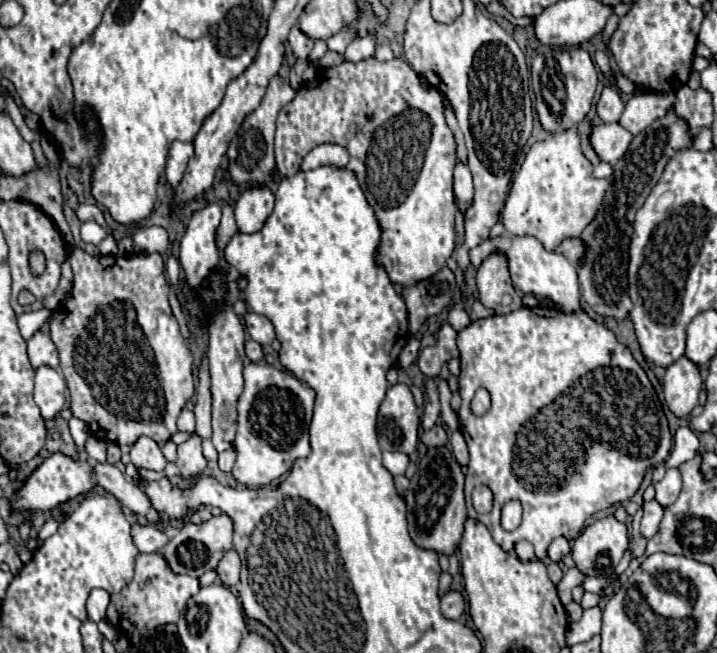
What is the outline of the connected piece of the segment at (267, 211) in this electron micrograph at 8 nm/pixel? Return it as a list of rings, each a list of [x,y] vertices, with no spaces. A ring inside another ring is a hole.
[[[268,186],[246,188],[234,204],[236,224],[240,232],[246,234],[258,232],[264,220],[272,214],[272,208],[274,208],[274,194]]]

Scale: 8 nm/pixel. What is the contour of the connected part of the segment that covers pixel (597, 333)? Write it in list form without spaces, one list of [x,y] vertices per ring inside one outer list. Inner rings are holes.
[[[522,306],[510,314],[494,314],[494,316],[476,320],[464,330],[460,330],[458,350],[460,350],[460,362],[462,362],[460,378],[458,378],[462,406],[458,412],[458,420],[460,420],[460,430],[470,450],[468,476],[466,476],[466,486],[464,486],[468,516],[474,520],[480,520],[490,530],[494,542],[498,542],[506,552],[510,552],[518,540],[528,540],[534,546],[536,556],[544,560],[548,546],[554,538],[564,536],[566,540],[574,540],[580,534],[582,524],[592,514],[612,504],[626,502],[628,498],[632,498],[638,486],[642,484],[646,470],[668,458],[668,452],[672,448],[670,430],[666,430],[668,422],[646,372],[632,358],[630,350],[624,344],[616,342],[616,336],[606,326],[592,320],[586,312],[564,314],[552,306],[550,308]],[[478,388],[486,388],[492,398],[490,410],[482,416],[474,416],[470,410],[470,400],[474,398],[474,392]],[[546,404],[548,408],[540,412],[540,408]],[[562,432],[566,432],[568,440],[576,442],[578,446],[582,446],[584,436],[592,436],[592,440],[596,440],[586,446],[586,460],[580,466],[576,466],[576,470],[572,470],[572,464],[580,460],[578,458],[580,450],[560,450]],[[514,442],[516,442],[516,456],[512,456]],[[538,474],[550,474],[550,482],[548,478],[546,480],[538,478]],[[564,476],[566,476],[566,482],[560,486],[558,492],[544,494],[544,492],[552,492],[552,488],[556,488],[556,484],[560,484],[560,478]],[[474,484],[486,484],[494,494],[494,506],[486,516],[478,516],[478,512],[472,508],[470,494],[472,494]],[[508,500],[522,502],[522,522],[512,532],[506,532],[500,526],[500,510],[504,502]]]

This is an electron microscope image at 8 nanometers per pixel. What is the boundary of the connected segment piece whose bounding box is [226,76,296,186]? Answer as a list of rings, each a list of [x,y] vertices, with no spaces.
[[[274,76],[268,84],[268,90],[266,90],[266,96],[262,100],[262,104],[250,114],[246,116],[246,120],[242,122],[238,134],[234,136],[234,140],[230,142],[228,146],[228,170],[232,174],[232,180],[236,184],[242,184],[242,186],[250,186],[254,182],[260,182],[260,184],[272,184],[274,180],[274,128],[276,128],[276,116],[278,112],[282,110],[284,104],[288,104],[292,98],[294,98],[294,90],[292,86],[282,80],[280,76]]]

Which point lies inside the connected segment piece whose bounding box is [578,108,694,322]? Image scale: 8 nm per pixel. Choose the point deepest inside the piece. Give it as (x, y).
(603, 284)

